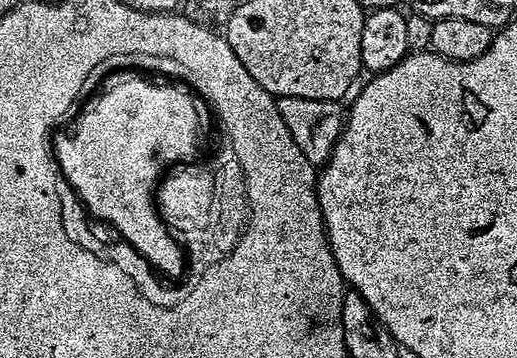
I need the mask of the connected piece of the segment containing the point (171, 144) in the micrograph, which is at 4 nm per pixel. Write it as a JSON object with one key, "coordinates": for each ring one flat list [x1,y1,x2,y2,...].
{"coordinates":[[143,76,141,78,137,79,133,86,131,86,129,79,121,78,118,80,118,82,111,83,110,86,106,88,106,90,99,91,98,94,94,96,94,98,86,97,84,99,84,102,86,101,85,107,83,107,83,102,83,105,80,107,80,109,78,109,76,113,72,115,72,118,74,117,73,123,71,123,70,126,66,128,66,130,58,129,56,133,54,133,53,153,57,155,57,163,63,172,63,176,71,184,71,188,73,191,75,191,77,197,80,198,81,204,85,207,86,211,88,211,88,213,92,215,94,219,104,222,106,226,116,231,120,237,125,239,127,244,131,244,131,248,135,248,135,252,139,252,139,256,143,256,145,261,149,263,150,267,157,271,158,275,164,276,166,279,173,278,169,280,177,280,180,279,187,270,185,252,180,241,173,237,172,232,170,232,165,227,165,222,161,219,160,214,157,213,155,191,166,171,178,164,184,164,190,161,190,159,196,155,193,153,196,152,197,141,199,141,201,138,201,114,199,111,197,111,199,102,198,99,194,97,194,95,190,93,190,91,186,89,184,85,165,84,169,86,160,86,160,84,157,82,148,82,148,80,145,79,148,77]]}

